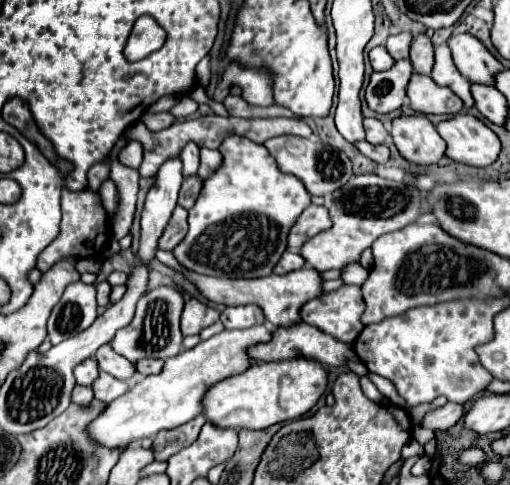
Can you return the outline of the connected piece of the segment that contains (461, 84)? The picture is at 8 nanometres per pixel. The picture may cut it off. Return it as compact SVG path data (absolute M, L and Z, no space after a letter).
M446 44L436 48L436 62L434 62L434 70L432 70L430 78L438 86L446 86L456 96L460 96L460 100L464 102L464 108L474 106L474 98L472 98L472 92L470 92L470 82L458 72L458 68L454 68L454 60L452 60L450 48Z

